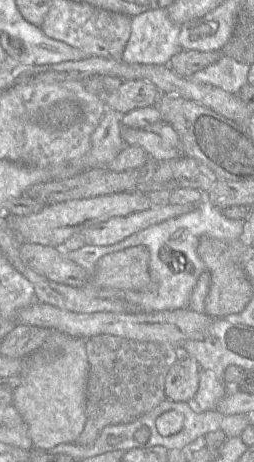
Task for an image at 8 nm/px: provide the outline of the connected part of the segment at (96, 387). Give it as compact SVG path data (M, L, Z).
M109 334L97 335L85 342L89 362L86 423L73 443L91 446L106 426L135 421L166 398L165 378L182 353L171 344L137 341Z

